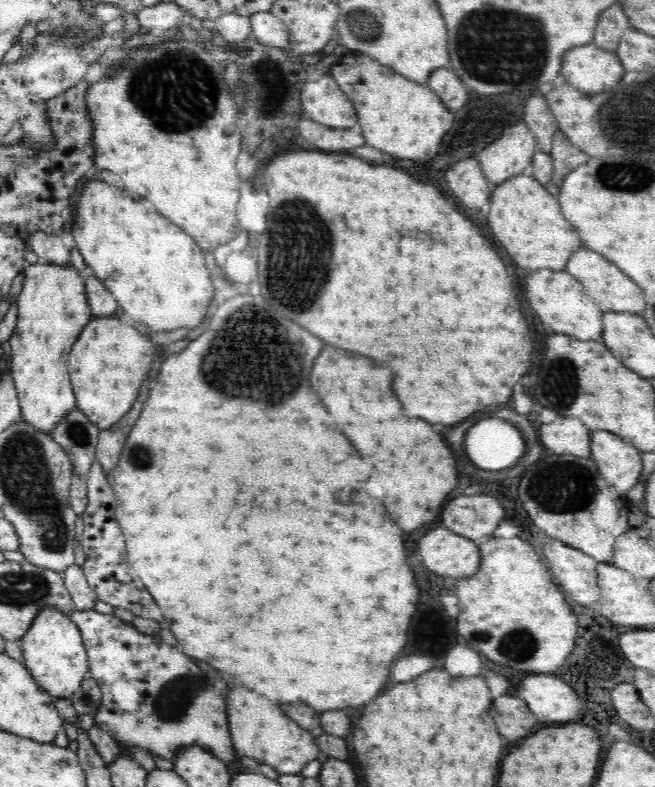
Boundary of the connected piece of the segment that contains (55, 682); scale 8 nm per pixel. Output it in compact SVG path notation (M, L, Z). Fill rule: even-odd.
M42 605L34 613L32 624L19 640L25 667L34 680L53 698L70 698L79 689L81 682L89 676L89 660L80 629L67 613L55 606Z

